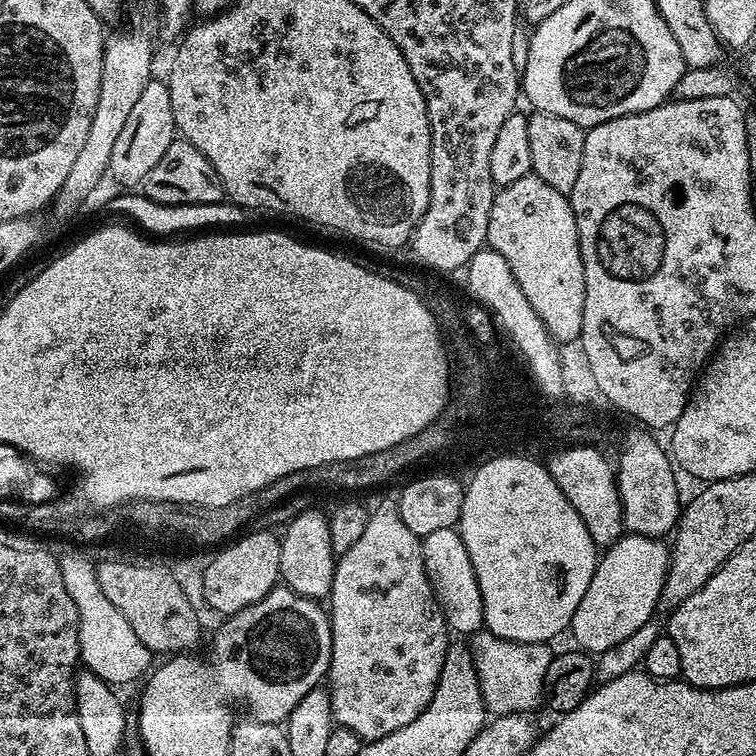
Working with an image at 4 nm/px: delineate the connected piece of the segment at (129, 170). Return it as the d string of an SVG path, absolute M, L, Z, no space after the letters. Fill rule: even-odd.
M163 79L149 80L141 96L130 110L127 121L110 153L108 172L120 184L143 185L147 176L158 165L169 149L172 140L178 136L174 122L174 110L170 106L170 90Z

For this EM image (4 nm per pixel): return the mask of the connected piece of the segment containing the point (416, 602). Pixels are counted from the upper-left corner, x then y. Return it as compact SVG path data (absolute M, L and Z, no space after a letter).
M395 507L380 508L377 512L373 511L369 515L366 530L362 530L358 542L354 542L354 546L343 549L336 561L332 591L326 597L326 611L328 619L332 622L332 657L330 658L330 666L326 677L328 707L333 721L339 727L353 732L362 742L386 738L390 734L394 734L395 731L402 730L404 726L410 726L410 722L414 722L414 718L418 718L418 714L422 714L422 710L426 710L426 706L432 701L432 695L438 686L438 678L442 674L442 666L446 662L450 651L448 621L444 619L444 611L440 609L436 601L436 595L432 593L432 587L424 569L420 541L421 537L416 536L414 530L409 530L406 527L406 522L402 522L400 513Z

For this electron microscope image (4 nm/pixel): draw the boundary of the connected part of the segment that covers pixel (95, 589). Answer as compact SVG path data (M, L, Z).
M76 552L61 555L59 561L66 594L70 594L78 610L80 660L83 667L93 672L99 680L104 680L113 686L128 684L136 679L139 681L153 667L154 653L144 645L142 638L138 638L138 634L134 634L130 622L122 618L122 613L111 604L110 598L102 594L102 586L98 584L96 564Z

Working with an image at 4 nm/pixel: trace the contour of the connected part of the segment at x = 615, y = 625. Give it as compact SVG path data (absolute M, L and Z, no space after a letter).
M625 534L611 545L599 557L596 565L596 573L586 586L586 594L582 594L582 602L578 602L578 610L574 610L574 618L570 625L570 633L577 640L579 647L589 654L599 654L618 646L618 642L626 642L634 630L638 630L643 624L653 619L652 611L656 604L661 603L664 595L664 579L668 574L670 561L670 548L663 539L655 539L648 536Z

